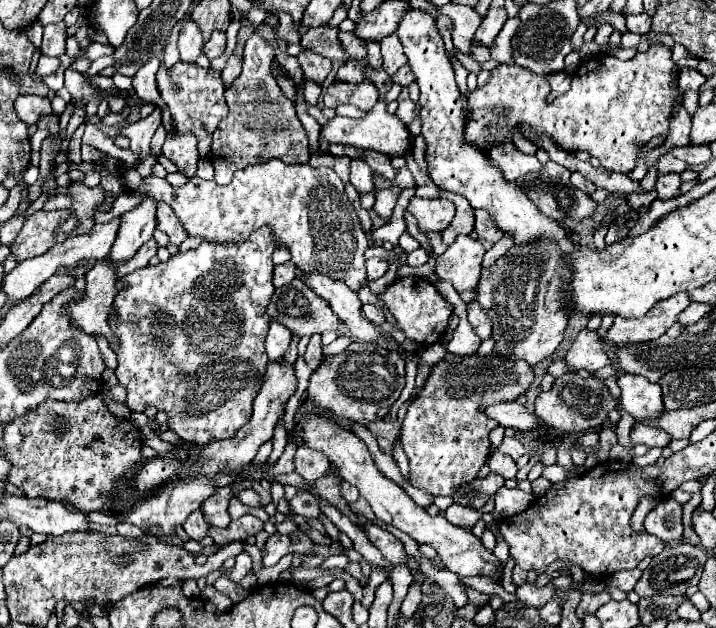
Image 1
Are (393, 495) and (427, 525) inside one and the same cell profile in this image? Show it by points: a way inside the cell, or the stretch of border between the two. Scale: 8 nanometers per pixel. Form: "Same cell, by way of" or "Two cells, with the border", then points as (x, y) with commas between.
Same cell, by way of (409, 516)

